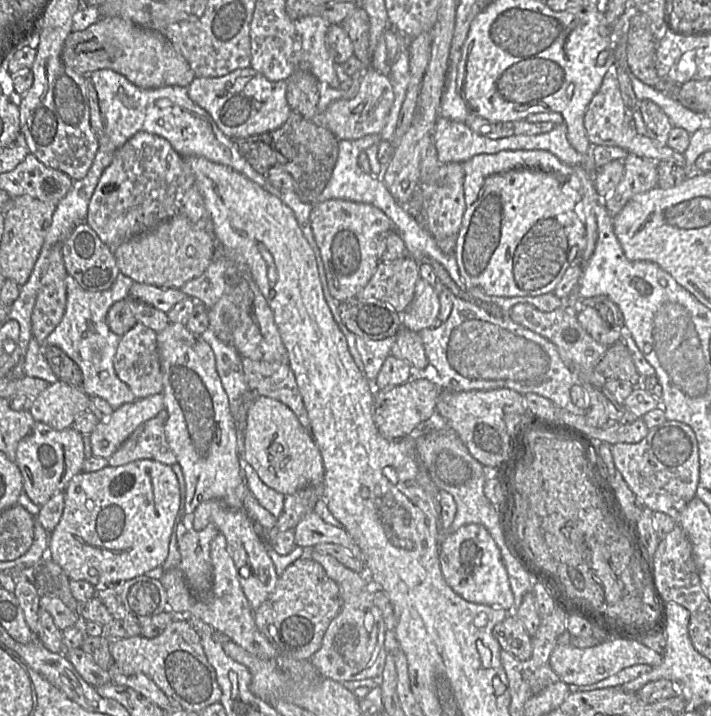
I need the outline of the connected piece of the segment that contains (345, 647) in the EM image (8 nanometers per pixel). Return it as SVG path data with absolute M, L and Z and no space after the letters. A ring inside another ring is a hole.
M313 549L307 555L321 564L328 577L340 588L342 607L330 622L319 650L310 658L322 677L337 682L374 678L379 680L385 666L387 651L384 645L385 623L379 608L373 602L372 584L366 574L357 573L334 556L322 554Z

